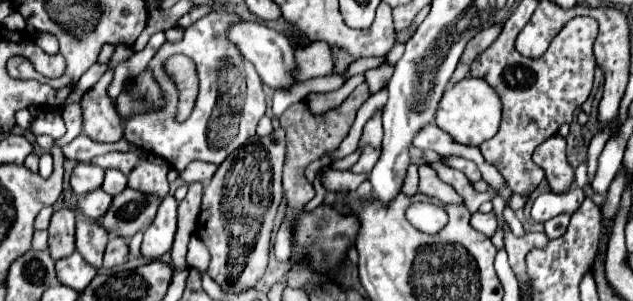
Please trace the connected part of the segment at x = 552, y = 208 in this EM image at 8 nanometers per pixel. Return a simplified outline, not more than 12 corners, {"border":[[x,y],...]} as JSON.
{"border":[[573,186],[567,194],[545,192],[533,202],[531,216],[544,223],[573,214],[585,198]]}

